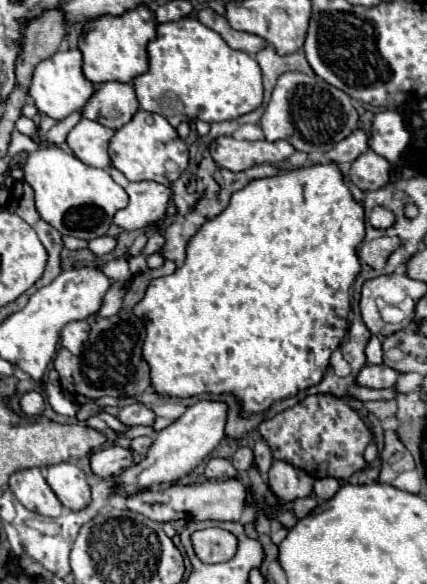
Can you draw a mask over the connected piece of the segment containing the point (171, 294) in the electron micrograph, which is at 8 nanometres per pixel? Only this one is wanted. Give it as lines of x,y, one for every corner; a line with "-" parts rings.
315,164
301,170
281,172
273,178
253,180
243,190
231,196
229,206
215,218
207,220
201,230
189,240
187,244
187,258
181,268
177,268
169,276
155,278
145,296
143,296
143,316
141,316
141,302
133,306
133,314
137,318
145,318
145,340
143,340
143,358
151,368
151,384
157,394
163,396
177,396
177,398
191,398
199,394
233,394
241,404
241,416
251,418
253,414
267,412
275,400
291,398
309,386
321,382
331,354
341,344
347,332
349,320
349,288
357,278
361,264
357,258
357,244
365,238
365,212
359,202
353,200
345,178
337,164

